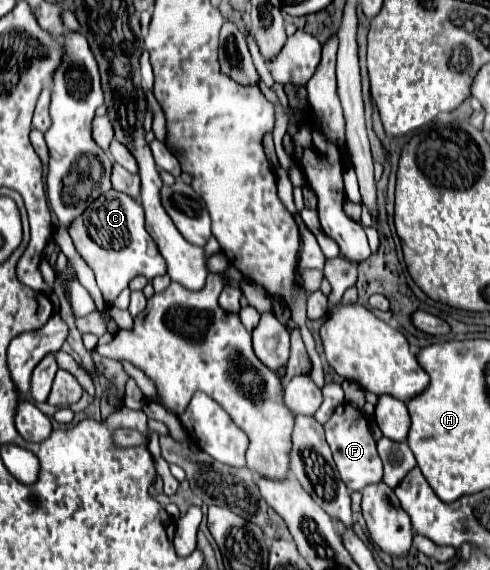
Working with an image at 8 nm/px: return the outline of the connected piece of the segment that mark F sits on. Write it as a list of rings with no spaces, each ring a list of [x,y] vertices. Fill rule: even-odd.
[[[342,403],[340,407],[336,407],[334,415],[328,419],[324,429],[326,429],[326,441],[334,453],[334,463],[338,467],[338,473],[350,491],[362,491],[366,485],[382,481],[384,475],[382,459],[376,451],[376,441],[370,433],[368,421],[360,409],[352,407],[350,403]]]

